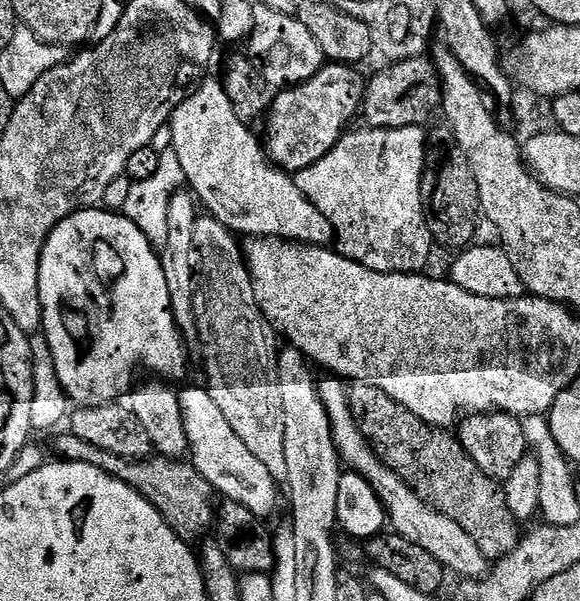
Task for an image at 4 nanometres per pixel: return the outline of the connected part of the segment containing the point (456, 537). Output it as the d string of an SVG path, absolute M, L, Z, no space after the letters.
M328 375L319 382L320 398L330 415L332 434L336 443L336 450L340 452L341 462L351 472L360 473L376 489L376 493L384 505L387 520L391 528L399 536L410 539L410 543L416 543L425 551L430 551L438 563L442 563L445 570L461 573L464 579L479 579L489 572L490 558L480 550L476 540L468 534L454 519L442 515L433 505L429 505L420 494L415 493L407 483L402 480L394 470L388 468L379 457L375 449L364 437L352 411L352 404L348 401L349 386L341 378Z

